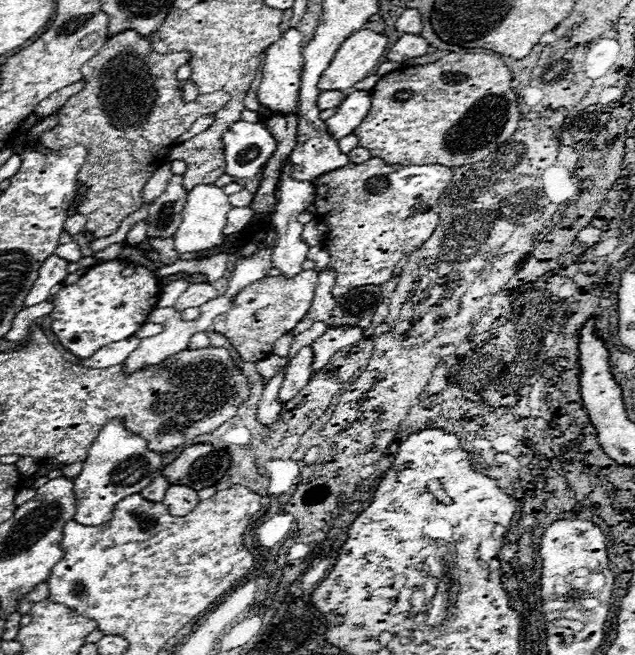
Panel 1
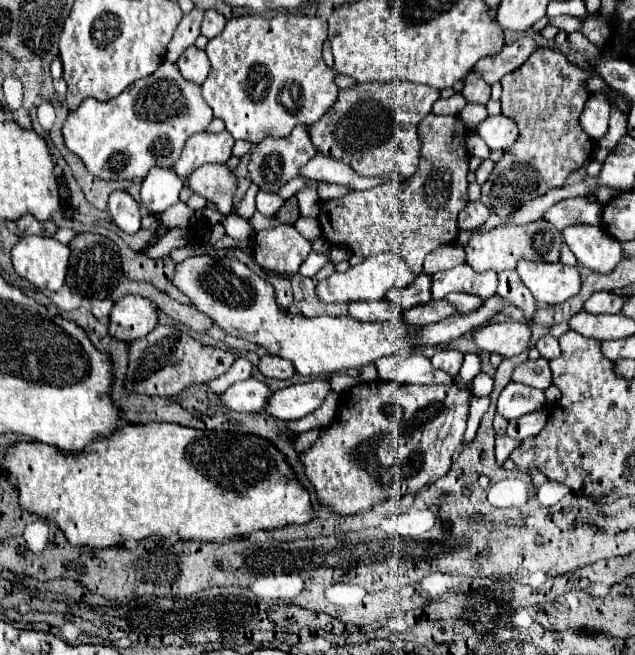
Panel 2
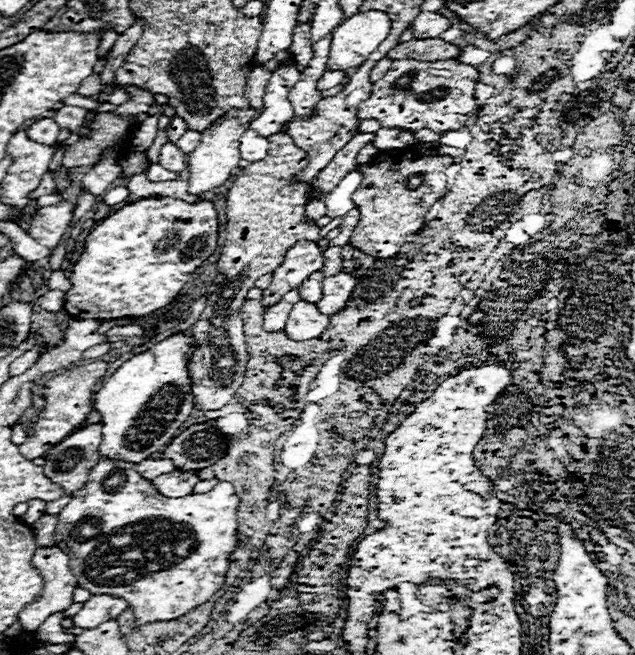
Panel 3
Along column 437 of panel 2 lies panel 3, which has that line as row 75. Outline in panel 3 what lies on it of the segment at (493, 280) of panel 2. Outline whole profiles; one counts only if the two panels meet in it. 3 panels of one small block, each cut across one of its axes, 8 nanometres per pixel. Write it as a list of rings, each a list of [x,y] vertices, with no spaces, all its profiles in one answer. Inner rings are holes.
[[[282,64],[278,70],[272,72],[270,82],[266,84],[264,112],[254,122],[250,122],[252,130],[256,130],[264,138],[284,132],[284,126],[294,118],[288,92],[294,88],[298,78],[300,72],[294,64]]]

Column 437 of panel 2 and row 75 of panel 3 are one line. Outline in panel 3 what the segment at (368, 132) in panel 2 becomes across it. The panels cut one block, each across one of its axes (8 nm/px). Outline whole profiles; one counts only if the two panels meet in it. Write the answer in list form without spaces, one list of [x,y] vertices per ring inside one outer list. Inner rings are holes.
[[[90,74],[90,76],[82,82],[78,94],[84,96],[84,98],[90,98],[90,96],[98,96],[100,90],[104,90],[104,86],[102,86],[102,82],[100,82],[100,74]]]

